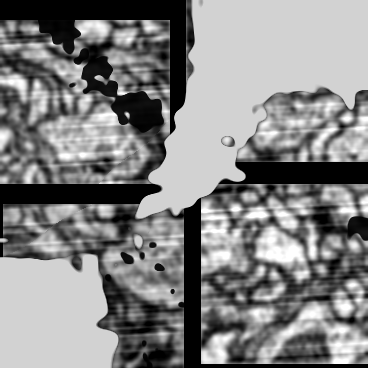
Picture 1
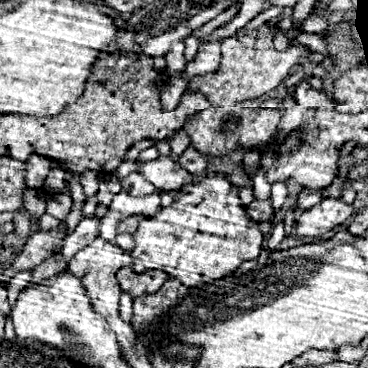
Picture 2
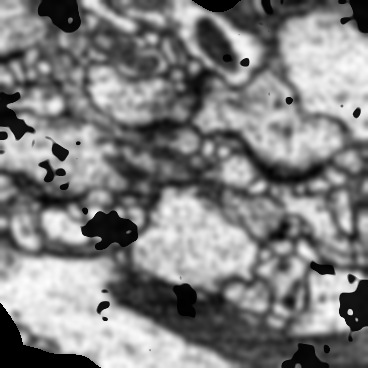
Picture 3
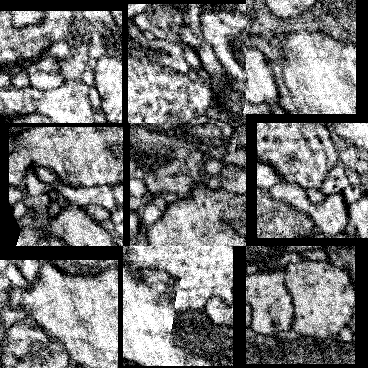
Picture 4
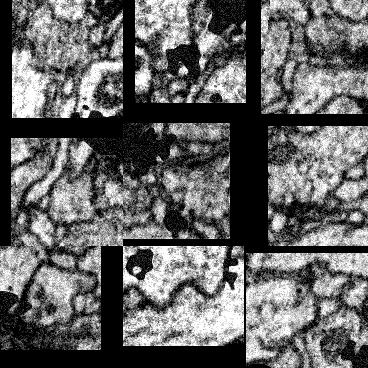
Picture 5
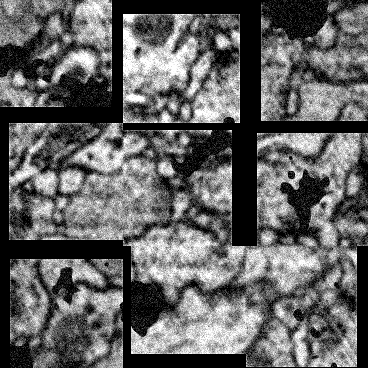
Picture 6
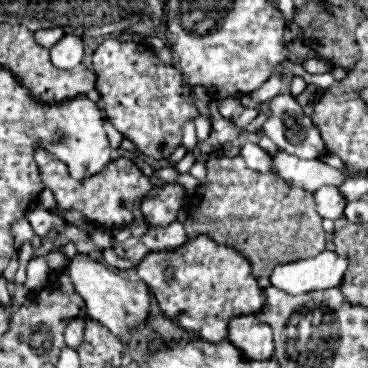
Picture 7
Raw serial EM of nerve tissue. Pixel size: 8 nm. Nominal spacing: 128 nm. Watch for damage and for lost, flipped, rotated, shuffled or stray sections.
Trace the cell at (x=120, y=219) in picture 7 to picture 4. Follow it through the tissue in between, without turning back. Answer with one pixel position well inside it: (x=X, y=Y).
(x=107, y=155)

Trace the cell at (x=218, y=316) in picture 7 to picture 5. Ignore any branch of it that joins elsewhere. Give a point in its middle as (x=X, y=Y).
(x=158, y=251)

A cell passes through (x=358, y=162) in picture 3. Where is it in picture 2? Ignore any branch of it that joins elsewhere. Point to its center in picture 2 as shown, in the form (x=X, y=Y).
(x=37, y=169)

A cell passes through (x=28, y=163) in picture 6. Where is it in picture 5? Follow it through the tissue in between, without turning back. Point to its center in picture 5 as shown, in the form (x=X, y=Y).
(x=109, y=89)

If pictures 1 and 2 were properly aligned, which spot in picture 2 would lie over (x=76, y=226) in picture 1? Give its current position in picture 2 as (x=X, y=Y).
(x=296, y=194)

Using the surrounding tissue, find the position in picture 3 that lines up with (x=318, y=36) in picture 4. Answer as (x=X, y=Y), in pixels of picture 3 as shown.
(x=335, y=31)

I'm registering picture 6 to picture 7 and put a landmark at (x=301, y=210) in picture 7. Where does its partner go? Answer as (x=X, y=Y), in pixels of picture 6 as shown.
(x=85, y=196)

